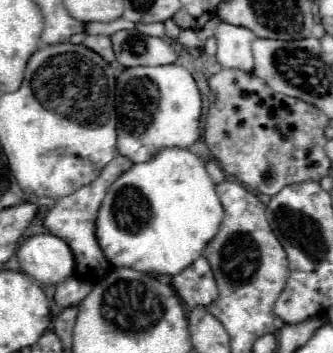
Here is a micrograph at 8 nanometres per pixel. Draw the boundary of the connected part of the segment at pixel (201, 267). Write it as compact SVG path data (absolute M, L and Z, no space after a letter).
M197 258L193 266L179 272L173 278L173 288L187 308L195 308L195 306L207 308L213 300L219 298L211 266L205 258Z

